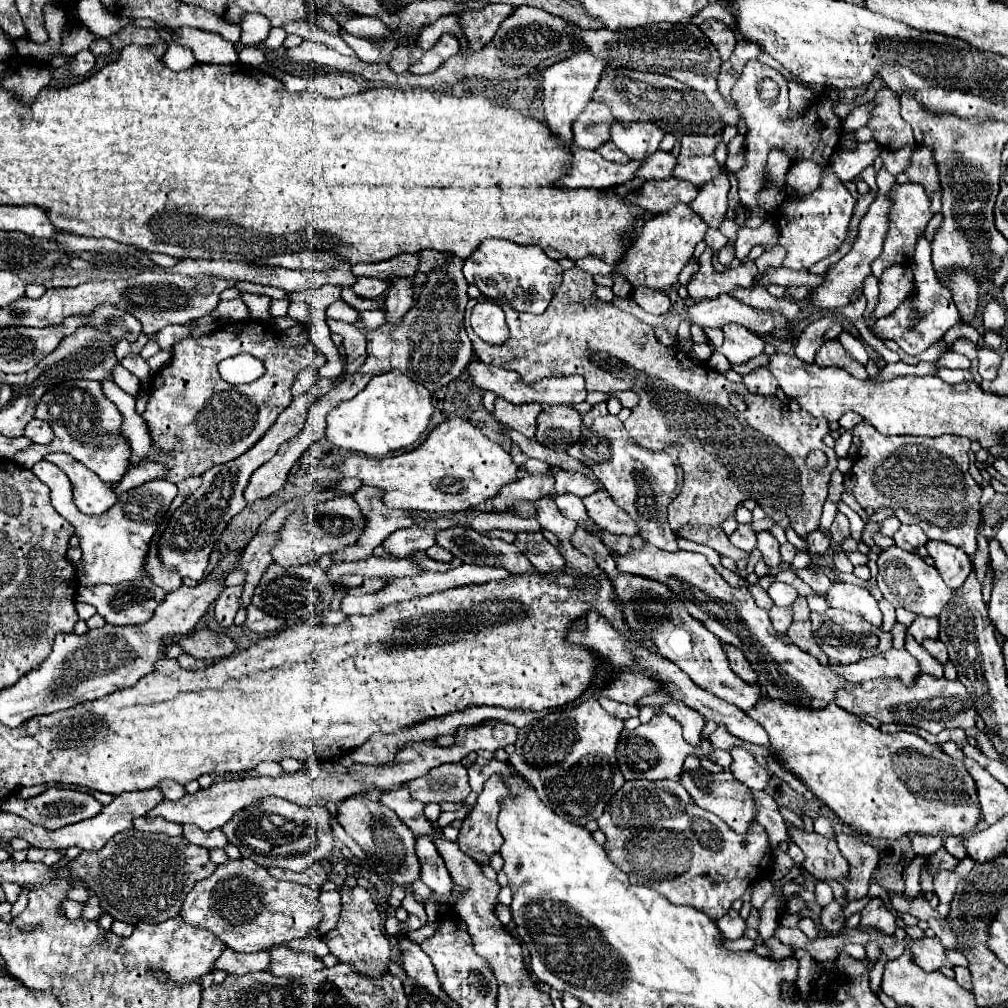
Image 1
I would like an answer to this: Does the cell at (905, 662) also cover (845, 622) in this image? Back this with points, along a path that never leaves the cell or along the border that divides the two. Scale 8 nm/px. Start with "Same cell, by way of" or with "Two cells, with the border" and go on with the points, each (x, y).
Two cells, with the border (830, 664), (850, 665), (851, 663), (867, 659), (867, 657), (879, 655), (879, 653), (892, 648)

